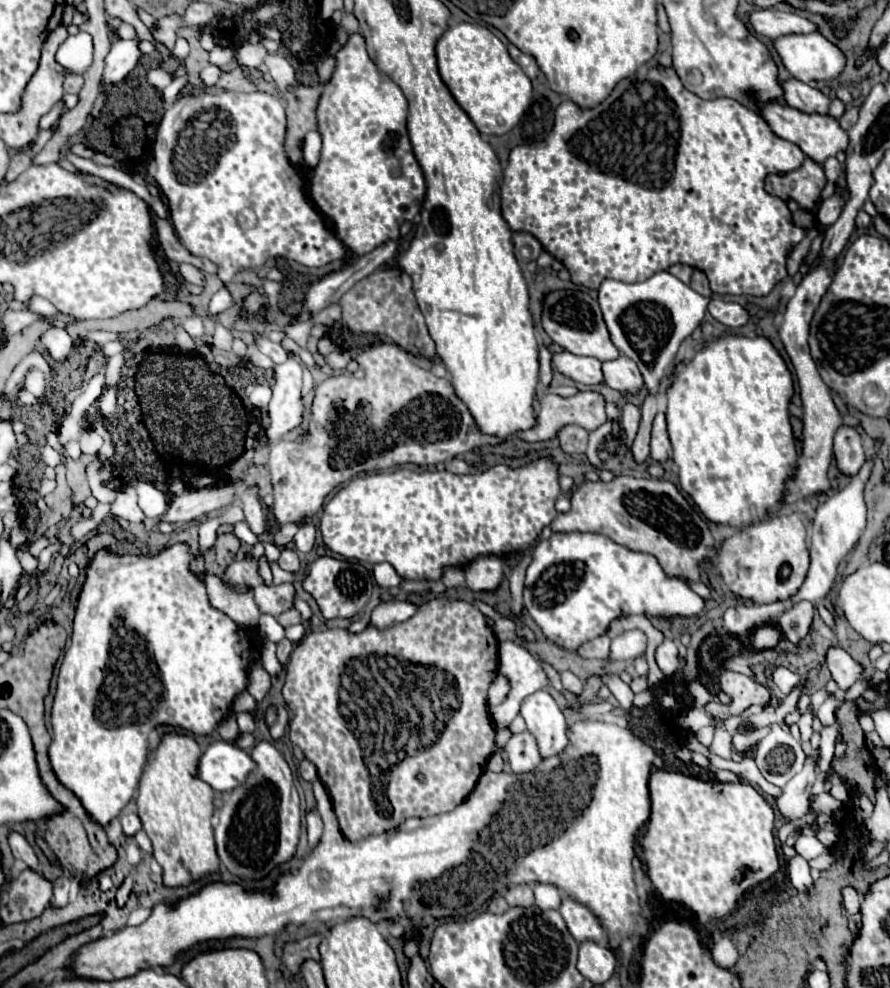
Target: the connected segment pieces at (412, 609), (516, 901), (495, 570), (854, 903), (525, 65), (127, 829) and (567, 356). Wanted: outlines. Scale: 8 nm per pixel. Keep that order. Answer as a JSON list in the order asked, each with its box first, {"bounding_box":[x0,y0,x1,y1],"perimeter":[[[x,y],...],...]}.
[{"bounding_box":[370,600,418,626],"perimeter":[[[388,600],[374,608],[370,622],[374,622],[374,626],[392,626],[394,622],[408,620],[416,614],[416,610],[418,606],[410,600]]]},{"bounding_box":[506,884,534,908],"perimeter":[[[520,884],[520,886],[512,886],[508,892],[506,892],[506,902],[508,906],[520,906],[520,908],[528,908],[534,904],[534,894],[532,894],[532,888],[526,886],[526,884]]]},{"bounding_box":[466,554,504,592],"perimeter":[[[488,554],[488,556],[478,556],[470,566],[466,568],[466,584],[474,592],[478,590],[494,590],[502,576],[504,576],[504,564],[498,556]]]},{"bounding_box":[842,886,862,928],"perimeter":[[[846,886],[842,890],[842,896],[844,896],[844,906],[850,914],[850,920],[856,924],[856,928],[860,928],[862,926],[862,914],[860,914],[860,896],[858,896],[858,892],[854,888]]]},{"bounding_box":[508,44,538,78],"perimeter":[[[510,44],[508,46],[508,52],[510,52],[510,56],[514,58],[514,62],[518,62],[518,66],[522,66],[522,70],[530,76],[530,78],[536,78],[538,76],[538,64],[536,64],[536,60],[532,58],[532,56],[528,56],[528,54],[524,54],[522,50],[518,50],[514,44]]]},{"bounding_box":[120,808,142,836],"perimeter":[[[126,808],[120,814],[120,824],[122,824],[122,830],[126,836],[134,836],[142,828],[142,822],[140,822],[138,814],[134,812],[134,808]]]},{"bounding_box":[552,350,604,386],"perimeter":[[[568,350],[552,354],[552,370],[554,372],[560,372],[566,378],[580,382],[580,384],[586,384],[586,386],[596,386],[596,384],[604,382],[600,366],[602,366],[600,360],[576,356]]]}]

